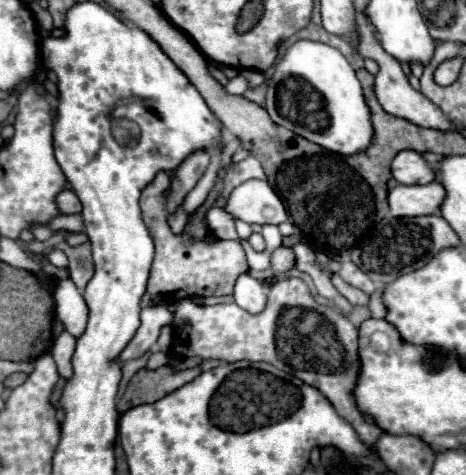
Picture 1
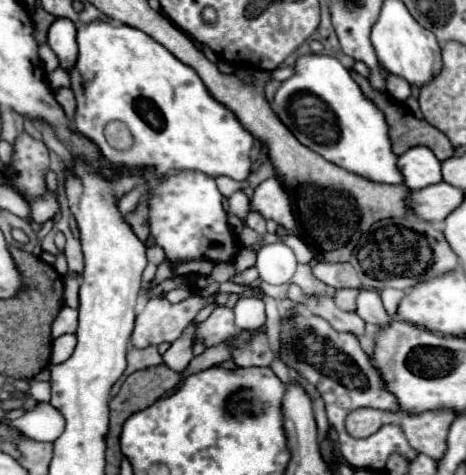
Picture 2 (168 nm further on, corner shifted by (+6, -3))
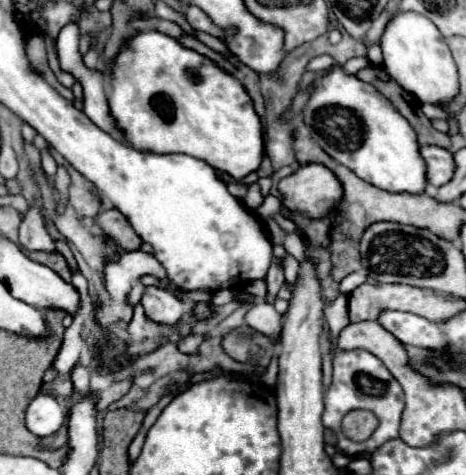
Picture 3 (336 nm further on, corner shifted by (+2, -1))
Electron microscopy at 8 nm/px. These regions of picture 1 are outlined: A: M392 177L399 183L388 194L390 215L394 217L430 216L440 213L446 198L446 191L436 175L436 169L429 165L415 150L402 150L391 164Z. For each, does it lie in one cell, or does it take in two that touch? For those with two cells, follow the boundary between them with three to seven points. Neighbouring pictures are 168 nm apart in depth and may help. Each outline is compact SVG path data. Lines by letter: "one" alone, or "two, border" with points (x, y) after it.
A: two, border (437, 179), (424, 184), (399, 184)

